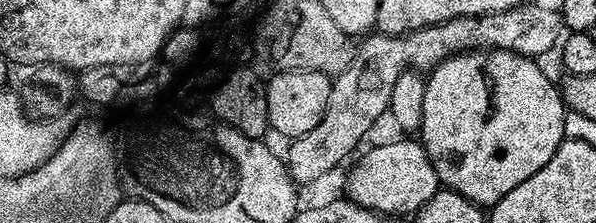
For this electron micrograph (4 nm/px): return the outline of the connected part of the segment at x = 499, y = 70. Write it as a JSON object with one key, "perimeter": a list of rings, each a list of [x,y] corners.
{"perimeter":[[[492,47],[480,51],[466,51],[446,57],[428,74],[423,95],[423,119],[419,130],[419,140],[425,146],[427,155],[437,172],[437,180],[444,188],[454,189],[456,193],[471,199],[476,205],[491,207],[499,199],[503,199],[503,195],[507,195],[507,191],[515,191],[515,187],[519,187],[519,183],[523,183],[523,179],[531,179],[531,175],[535,175],[535,171],[539,171],[539,167],[543,167],[543,163],[547,163],[547,159],[551,159],[551,155],[555,155],[561,142],[566,140],[564,133],[566,114],[567,106],[561,99],[560,88],[555,84],[554,79],[543,75],[543,71],[539,69],[534,58],[524,57],[522,53],[512,53],[506,49]]]}

